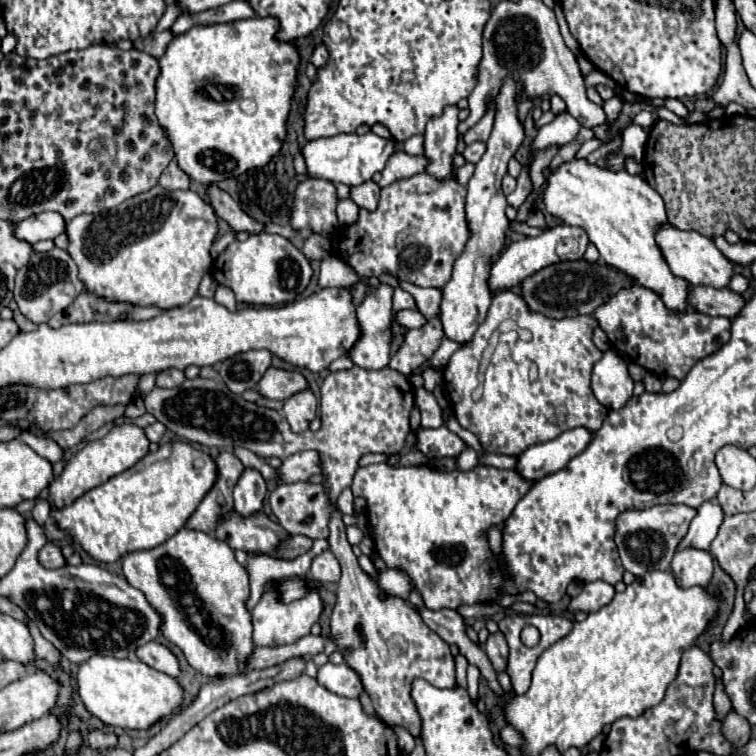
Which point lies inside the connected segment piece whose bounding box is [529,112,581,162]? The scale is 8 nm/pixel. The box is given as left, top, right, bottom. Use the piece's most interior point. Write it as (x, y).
(564, 129)

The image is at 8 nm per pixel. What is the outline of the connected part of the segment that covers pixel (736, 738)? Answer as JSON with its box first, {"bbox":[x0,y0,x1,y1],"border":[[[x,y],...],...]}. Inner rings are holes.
{"bbox":[723,710,751,748],"border":[[[731,710],[723,720],[723,732],[737,748],[743,748],[751,738],[751,724],[747,724],[747,720],[743,720],[743,716],[739,716],[737,712]]]}

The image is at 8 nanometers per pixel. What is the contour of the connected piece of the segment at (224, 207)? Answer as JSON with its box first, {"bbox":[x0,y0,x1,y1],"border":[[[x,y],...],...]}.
{"bbox":[209,186,265,234],"border":[[[209,186],[209,196],[215,214],[223,218],[235,232],[247,232],[247,234],[265,232],[265,226],[259,224],[257,220],[251,220],[251,216],[247,216],[247,212],[243,212],[239,204],[235,204],[235,200],[231,200],[231,196],[221,188]]]}

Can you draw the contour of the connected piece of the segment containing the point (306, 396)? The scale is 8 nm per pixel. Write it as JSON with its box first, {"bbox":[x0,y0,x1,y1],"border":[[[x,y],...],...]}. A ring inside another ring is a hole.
{"bbox":[283,390,317,434],"border":[[[303,390],[295,396],[291,396],[283,404],[283,416],[287,418],[287,422],[295,434],[305,432],[309,428],[311,420],[315,418],[315,414],[317,414],[317,400],[311,390]]]}

